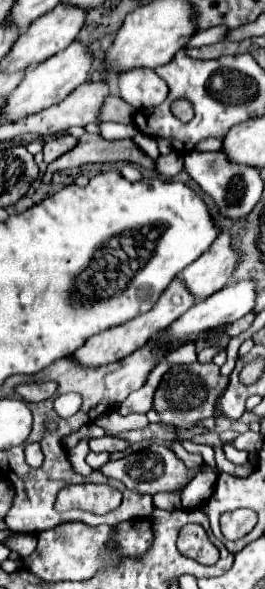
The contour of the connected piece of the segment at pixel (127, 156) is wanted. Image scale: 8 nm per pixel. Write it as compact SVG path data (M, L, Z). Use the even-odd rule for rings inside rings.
M84 134L78 146L48 166L48 172L62 172L88 162L132 162L142 168L154 168L154 160L132 140L104 140L98 134Z

